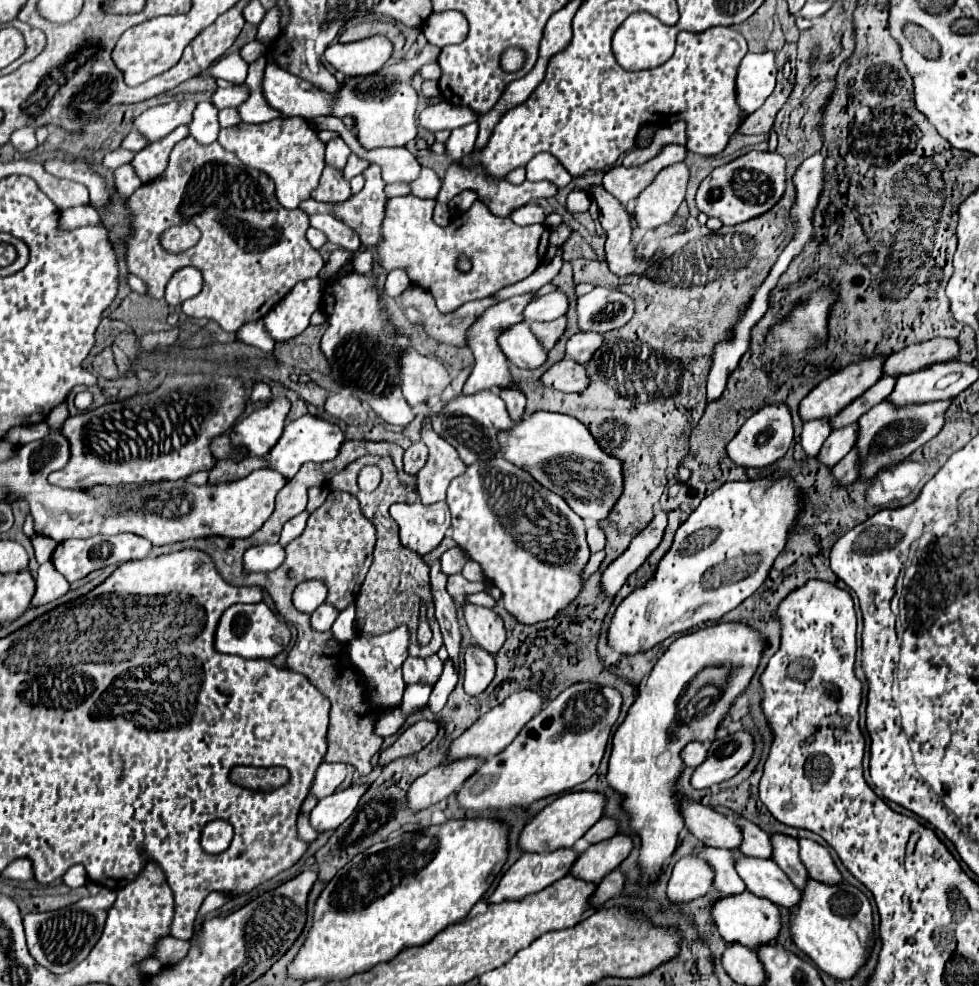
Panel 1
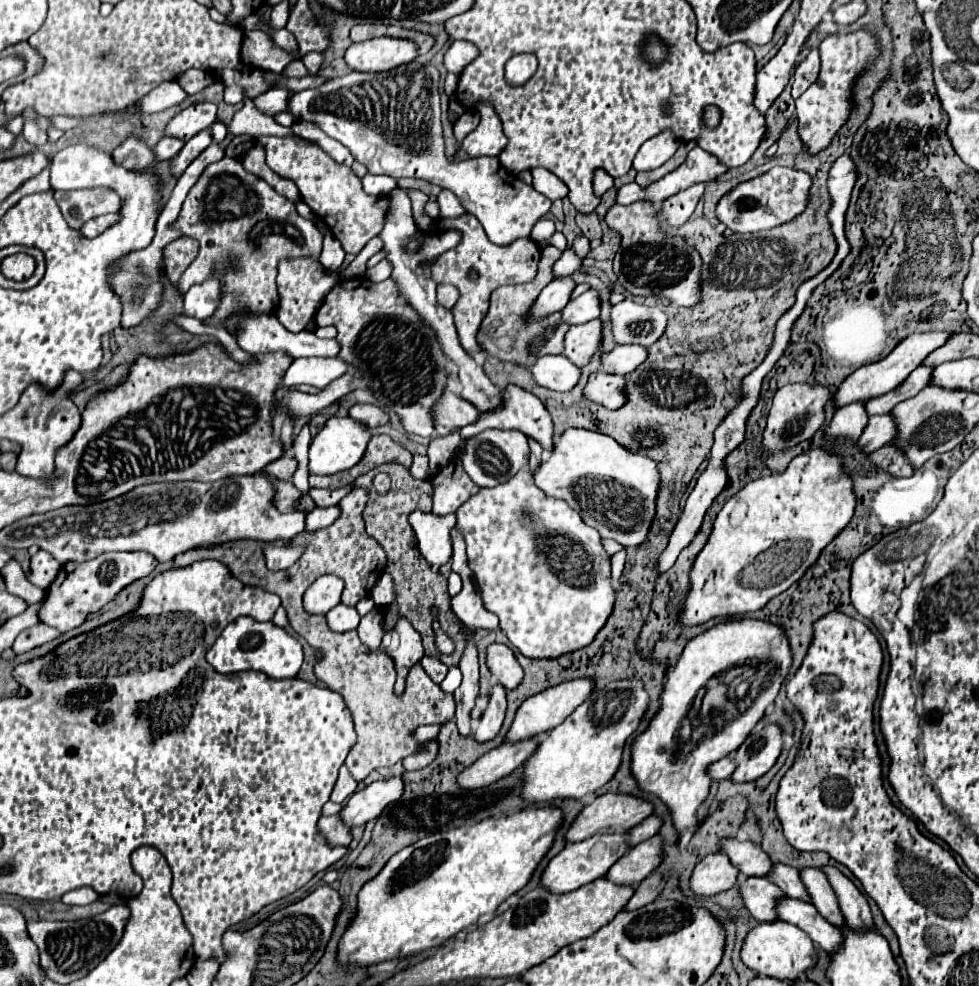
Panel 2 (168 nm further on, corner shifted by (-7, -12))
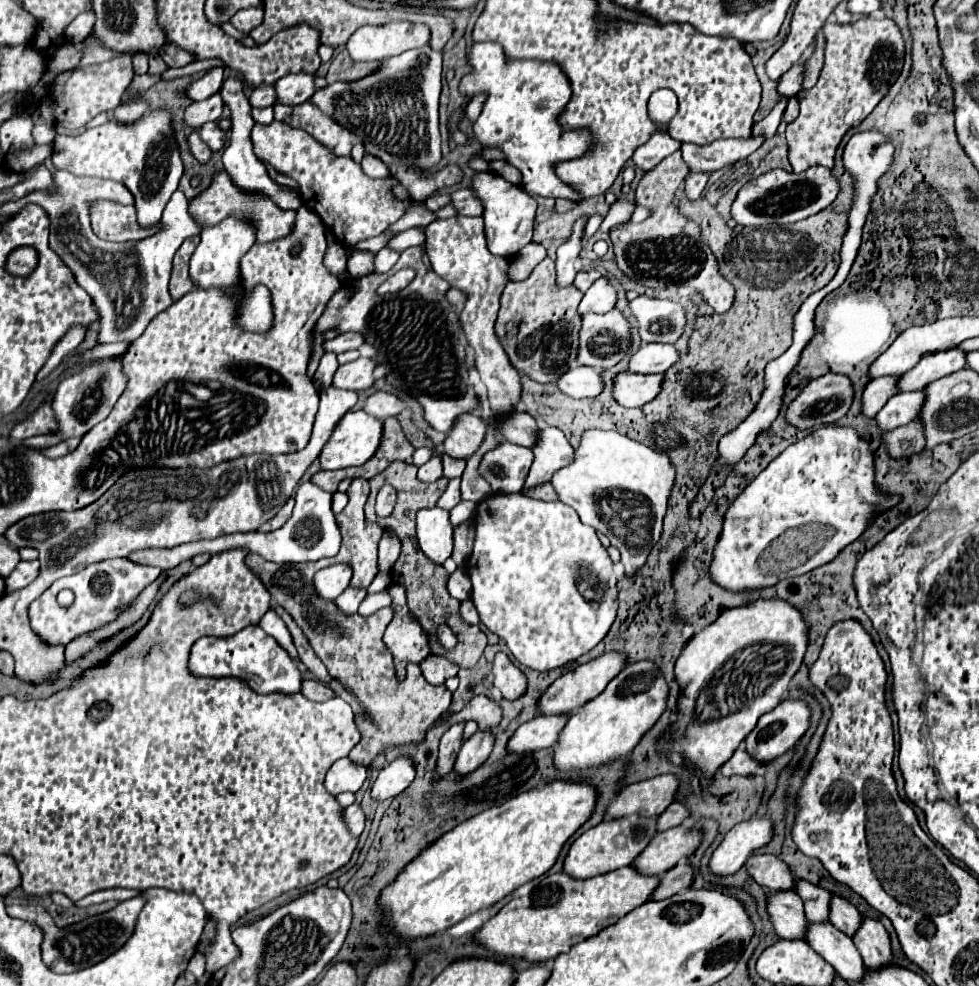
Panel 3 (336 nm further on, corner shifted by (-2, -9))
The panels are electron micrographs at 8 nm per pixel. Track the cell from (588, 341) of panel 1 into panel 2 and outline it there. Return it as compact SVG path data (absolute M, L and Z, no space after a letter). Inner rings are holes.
M617 346L609 354L601 354L601 370L607 374L631 374L639 364L647 360L647 348L643 346Z

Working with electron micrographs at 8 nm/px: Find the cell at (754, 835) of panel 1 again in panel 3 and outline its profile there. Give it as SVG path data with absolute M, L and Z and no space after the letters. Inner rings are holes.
M796 879L794 891L804 901L804 913L806 913L808 921L828 921L828 897L830 897L830 893L826 889L820 889L818 885L804 881L804 879Z

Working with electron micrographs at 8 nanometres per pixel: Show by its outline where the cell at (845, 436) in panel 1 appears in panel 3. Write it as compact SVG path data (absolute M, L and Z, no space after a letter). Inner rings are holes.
M924 391L914 393L898 393L888 399L884 409L876 413L876 425L882 433L888 433L896 427L908 425L916 419L916 413L920 413L920 401L924 399Z

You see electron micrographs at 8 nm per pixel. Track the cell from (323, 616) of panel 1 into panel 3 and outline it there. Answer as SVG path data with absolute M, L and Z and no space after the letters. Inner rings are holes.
M348 587L334 603L344 615L352 615L352 613L358 611L358 605L362 603L364 597L366 597L366 589L352 589L352 587Z

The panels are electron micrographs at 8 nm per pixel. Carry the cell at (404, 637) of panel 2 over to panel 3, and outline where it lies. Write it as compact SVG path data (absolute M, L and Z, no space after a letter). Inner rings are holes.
M390 583L388 593L392 597L394 619L386 627L384 643L394 655L396 677L402 681L406 677L408 663L420 663L424 657L430 655L430 647L420 623L410 615L406 607L406 593L400 583Z

